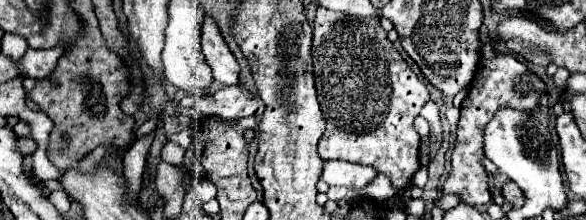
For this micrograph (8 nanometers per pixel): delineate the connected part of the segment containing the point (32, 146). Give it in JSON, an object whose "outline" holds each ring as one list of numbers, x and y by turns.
{"outline":[[17,137,17,151,23,155,23,157,27,157,27,155,33,155,35,153,35,149,37,149,37,143,33,141,33,139,25,139,25,137]]}

